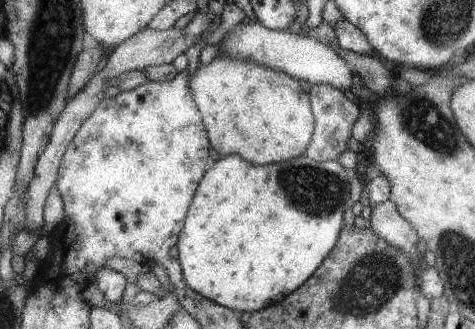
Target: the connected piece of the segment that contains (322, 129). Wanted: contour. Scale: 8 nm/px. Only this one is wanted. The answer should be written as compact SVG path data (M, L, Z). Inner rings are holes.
M319 83L312 85L311 104L314 104L315 132L311 135L310 144L307 146L305 156L316 161L337 161L347 148L351 138L353 124L359 118L359 107L349 98L345 98L342 90L334 86Z

